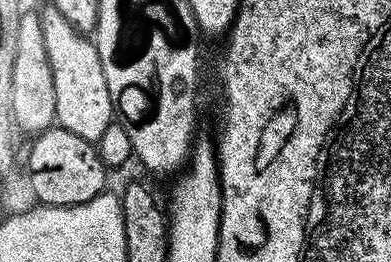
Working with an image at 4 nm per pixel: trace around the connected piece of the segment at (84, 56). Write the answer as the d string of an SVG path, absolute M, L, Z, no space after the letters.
M55 19L55 24L45 29L47 58L55 80L55 114L57 123L64 130L98 142L115 119L114 103L104 82L98 48L93 39L83 38L65 20Z

